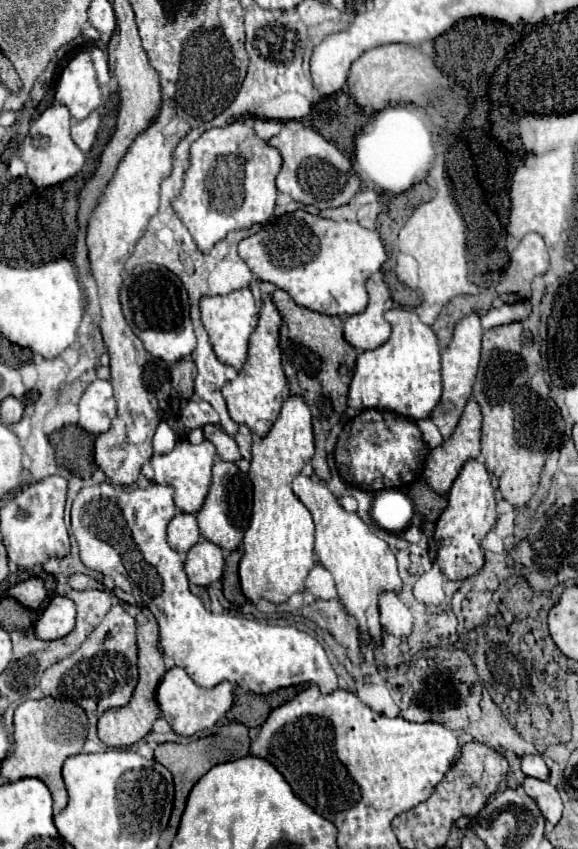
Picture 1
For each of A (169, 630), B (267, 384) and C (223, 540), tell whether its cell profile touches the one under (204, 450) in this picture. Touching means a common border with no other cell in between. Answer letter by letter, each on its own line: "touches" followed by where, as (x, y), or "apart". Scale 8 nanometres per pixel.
A: touches (173, 490)
B: apart
C: touches (209, 488)

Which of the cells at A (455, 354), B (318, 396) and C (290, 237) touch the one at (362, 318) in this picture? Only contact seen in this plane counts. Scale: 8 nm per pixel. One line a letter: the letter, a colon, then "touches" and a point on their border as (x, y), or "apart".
A: apart
B: touches (345, 338)
C: touches (365, 307)

